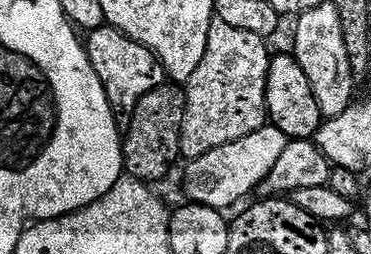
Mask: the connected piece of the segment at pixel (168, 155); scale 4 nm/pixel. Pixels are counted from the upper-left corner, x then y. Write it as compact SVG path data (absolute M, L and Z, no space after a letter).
M159 88L148 92L136 104L134 113L129 115L128 122L130 127L125 127L124 137L122 138L122 160L124 170L129 177L137 178L138 181L147 184L155 184L170 170L170 165L174 161L179 161L182 148L182 121L186 115L186 99L181 93L174 90Z

